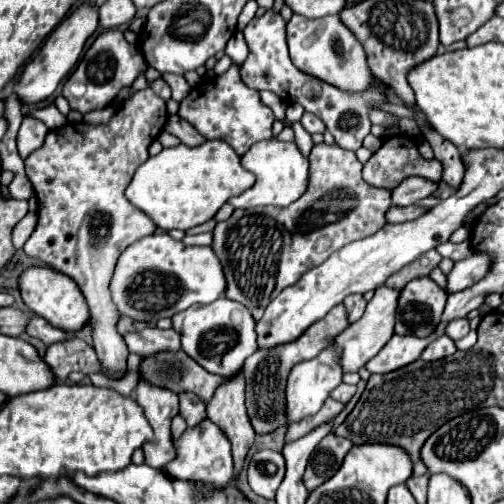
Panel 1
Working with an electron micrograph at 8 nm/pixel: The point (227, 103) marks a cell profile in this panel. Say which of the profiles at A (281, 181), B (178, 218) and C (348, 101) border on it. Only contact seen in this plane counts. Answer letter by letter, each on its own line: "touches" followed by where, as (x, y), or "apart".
A: touches (255, 143)
B: touches (226, 143)
C: touches (245, 83)

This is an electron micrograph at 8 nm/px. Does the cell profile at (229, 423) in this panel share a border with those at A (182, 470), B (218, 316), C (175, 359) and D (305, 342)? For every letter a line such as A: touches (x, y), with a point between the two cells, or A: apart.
A: touches (228, 441)
B: touches (232, 376)
C: touches (215, 391)
D: touches (245, 405)

